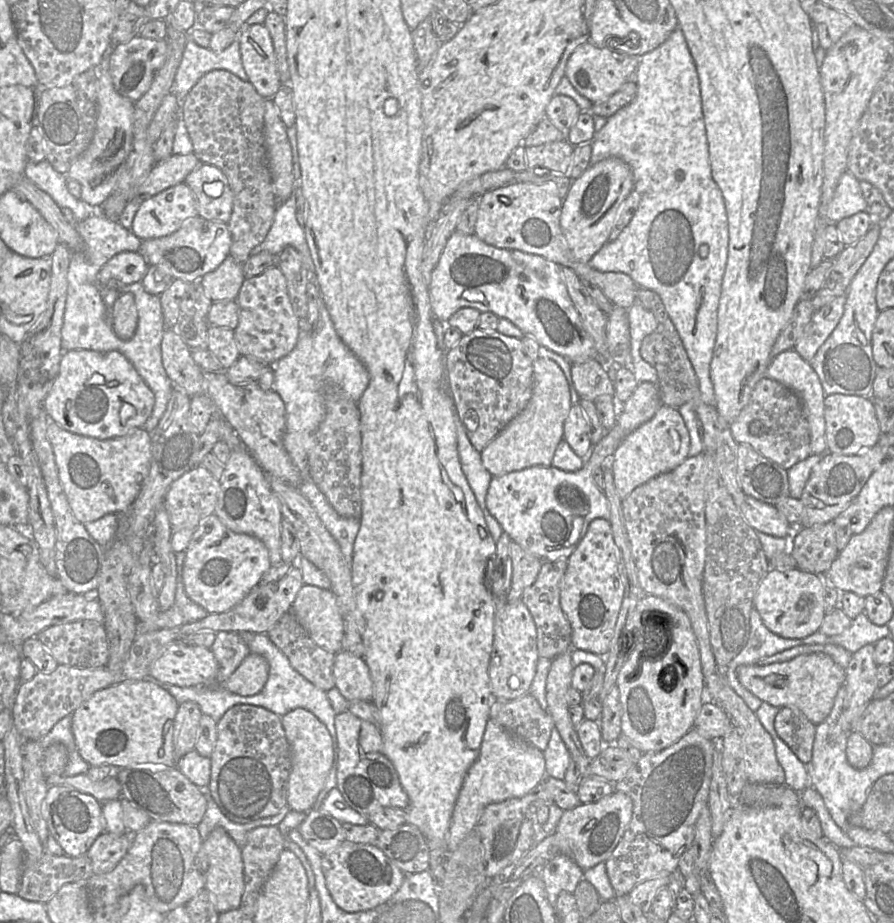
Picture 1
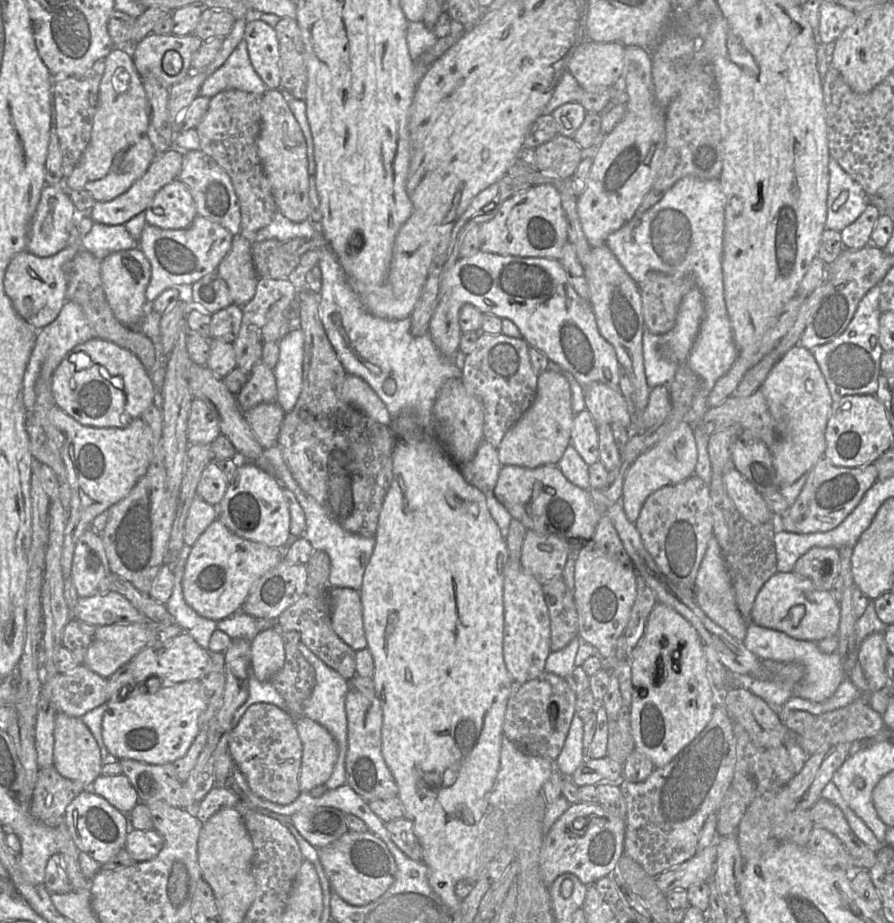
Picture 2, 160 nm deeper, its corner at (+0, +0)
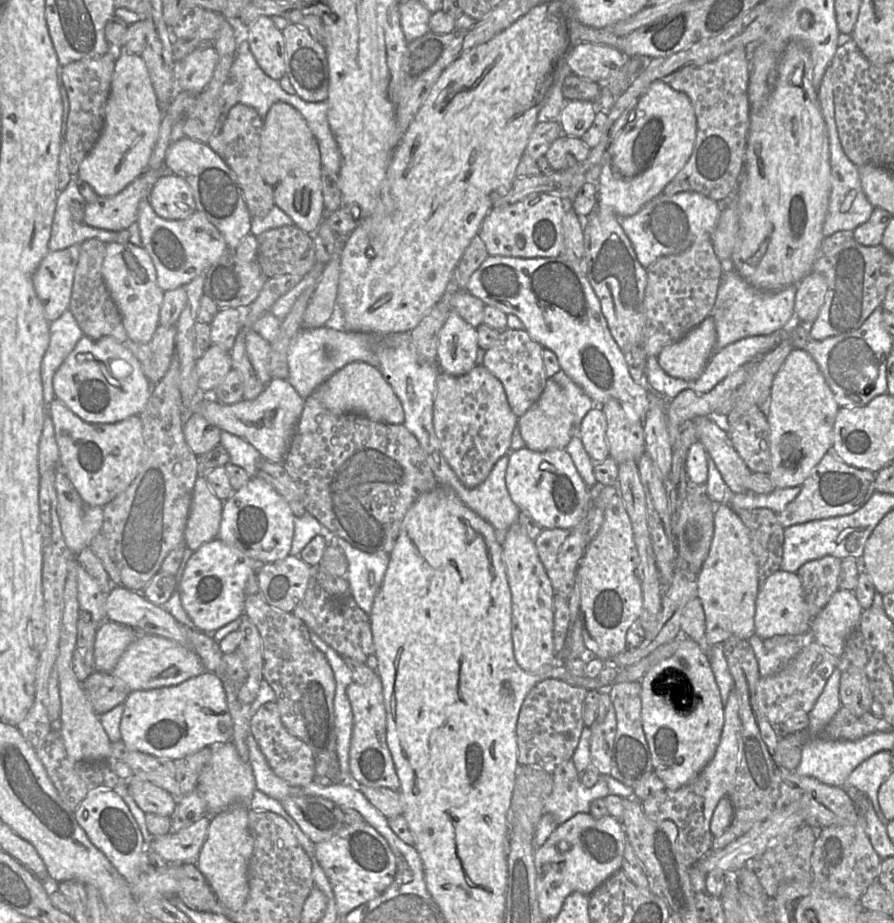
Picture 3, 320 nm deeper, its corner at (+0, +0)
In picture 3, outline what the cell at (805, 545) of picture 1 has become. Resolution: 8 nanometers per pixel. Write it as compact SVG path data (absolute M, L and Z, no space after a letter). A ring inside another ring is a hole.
M824 556L804 563L797 571L811 616L816 616L839 589L842 560Z

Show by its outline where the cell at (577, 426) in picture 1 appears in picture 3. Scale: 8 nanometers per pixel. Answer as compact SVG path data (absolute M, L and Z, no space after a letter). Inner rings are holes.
M599 406L592 407L576 429L576 434L581 438L586 452L594 463L600 463L610 456L606 430L606 417Z

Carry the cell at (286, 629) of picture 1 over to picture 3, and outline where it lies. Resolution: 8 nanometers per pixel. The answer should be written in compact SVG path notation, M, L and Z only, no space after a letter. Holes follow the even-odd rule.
M319 565L311 566L311 576L303 599L292 611L309 630L316 633L343 659L365 663L368 655L360 645L360 633L364 625L370 625L369 615L356 603L346 577L333 576Z

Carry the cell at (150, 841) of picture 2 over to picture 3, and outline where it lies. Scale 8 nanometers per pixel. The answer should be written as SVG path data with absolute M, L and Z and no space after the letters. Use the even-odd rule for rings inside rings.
M202 817L191 826L177 832L155 836L151 848L168 864L196 864L210 825L208 817Z

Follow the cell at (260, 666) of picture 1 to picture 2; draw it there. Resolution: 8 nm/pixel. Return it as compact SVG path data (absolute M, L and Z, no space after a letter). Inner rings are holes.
M268 627L251 640L251 673L261 682L270 682L285 660L283 639L276 627Z

